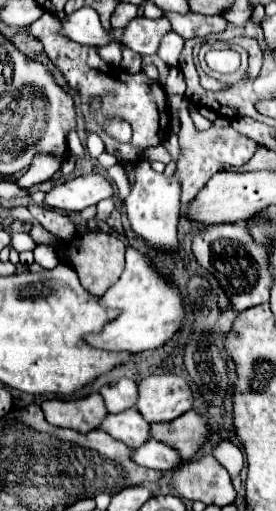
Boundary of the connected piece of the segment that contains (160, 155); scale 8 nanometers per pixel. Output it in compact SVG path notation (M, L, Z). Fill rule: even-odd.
M158 145L158 147L152 147L152 149L148 149L148 151L144 151L144 155L142 155L146 161L162 161L162 163L170 163L172 161L172 157L170 157L170 153L168 153L168 149L164 147L164 145Z

